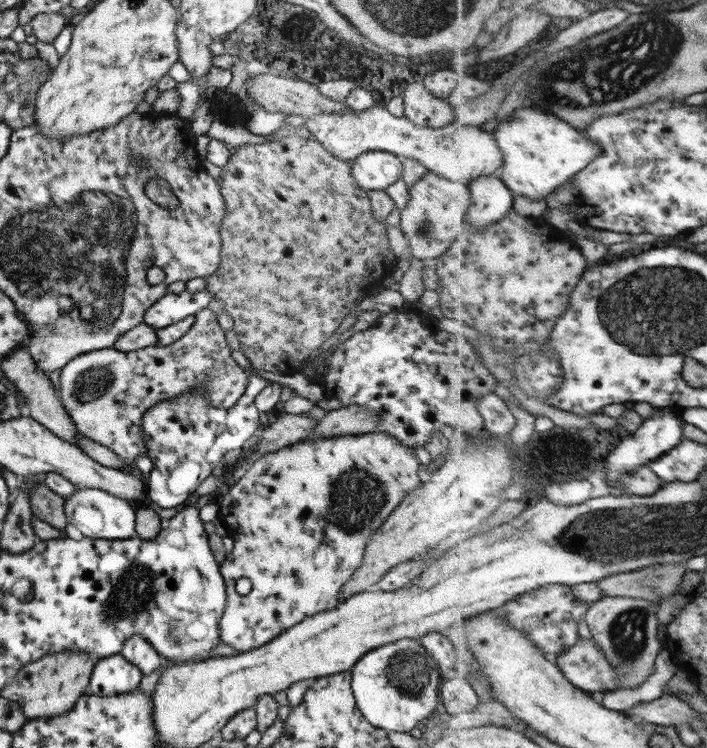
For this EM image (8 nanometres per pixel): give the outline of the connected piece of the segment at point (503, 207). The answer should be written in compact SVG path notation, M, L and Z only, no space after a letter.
M488 175L470 181L473 194L470 228L483 229L500 222L514 210L515 193L498 175Z

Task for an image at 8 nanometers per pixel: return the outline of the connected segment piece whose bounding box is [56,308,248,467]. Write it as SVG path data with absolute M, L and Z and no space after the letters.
M208 308L199 310L190 330L174 344L168 346L154 345L120 352L113 346L91 353L80 354L60 370L60 390L56 392L64 409L73 423L80 430L80 435L106 446L116 453L124 462L135 467L137 458L147 454L146 442L142 440L143 418L146 411L164 399L176 399L180 394L190 393L194 387L204 389L204 397L216 409L228 409L236 405L248 385L248 375L232 356L231 349L226 343L224 329L220 326L218 316Z

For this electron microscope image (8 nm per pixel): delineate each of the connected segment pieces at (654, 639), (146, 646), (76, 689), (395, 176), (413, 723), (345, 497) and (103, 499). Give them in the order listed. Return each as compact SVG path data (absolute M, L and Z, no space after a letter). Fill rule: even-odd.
M604 596L593 603L587 614L587 622L590 626L593 638L605 650L605 654L619 670L621 688L638 688L644 684L650 674L654 674L656 660L663 650L664 644L658 638L658 612L662 610L662 604L643 598L611 597Z
M136 633L127 641L124 641L121 655L132 664L135 664L143 676L154 672L163 661L163 656L155 652L153 646Z
M58 652L48 654L25 664L1 690L1 697L16 702L24 716L29 719L53 717L72 710L76 700L88 692L89 682L95 667L96 658L86 652Z
M384 151L365 152L352 163L356 186L368 192L385 191L396 180L402 179L402 158Z
M403 638L364 654L351 668L351 689L364 718L388 732L405 732L417 726L440 725L439 688L444 677L438 664L417 639Z
M379 432L328 437L316 439L316 441L302 440L277 452L265 454L260 459L250 462L250 466L244 470L238 480L232 486L226 488L215 500L219 506L217 520L224 526L227 536L232 538L234 542L231 552L219 564L227 594L226 606L219 620L219 639L221 642L228 644L228 646L238 652L248 652L264 646L275 636L283 633L284 630L288 630L291 626L297 625L305 618L338 606L338 603L342 602L342 600L339 600L339 590L343 584L348 582L348 579L360 564L367 540L372 536L372 533L375 533L376 529L379 529L379 526L382 526L384 521L388 520L390 514L403 501L403 498L421 485L423 474L424 469L417 459L414 450L402 445L398 439ZM238 578L248 578L252 583L252 589L248 595L240 595L236 591L235 586Z
M78 488L65 499L64 510L67 522L76 526L88 538L124 540L132 538L135 531L136 505L97 488Z

